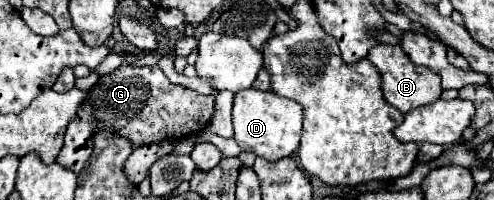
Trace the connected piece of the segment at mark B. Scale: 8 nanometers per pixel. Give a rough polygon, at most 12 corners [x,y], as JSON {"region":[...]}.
{"region":[[376,44],[368,60],[386,102],[402,114],[440,98],[440,76],[400,46]]}

